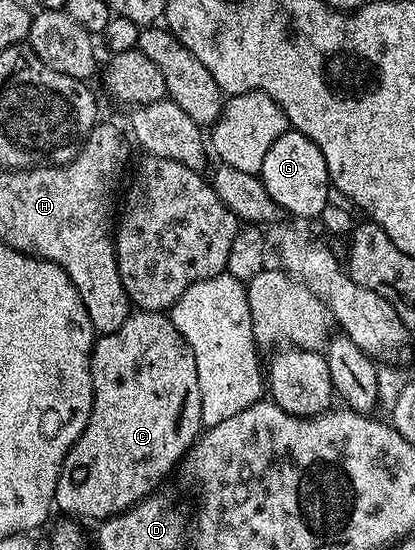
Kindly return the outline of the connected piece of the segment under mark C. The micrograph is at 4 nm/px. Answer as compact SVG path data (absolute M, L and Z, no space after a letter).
M153 310L133 312L125 320L125 324L121 324L121 328L117 328L117 332L96 337L95 346L91 350L91 383L95 389L91 415L81 432L81 436L72 444L65 456L61 476L57 480L57 488L55 489L54 505L60 506L67 513L64 515L74 516L79 520L84 520L83 518L102 520L112 518L114 514L124 514L130 506L135 506L144 498L156 493L162 487L159 485L166 480L167 473L175 465L176 469L184 461L187 451L195 445L196 438L204 429L203 413L201 412L201 388L197 380L197 360L193 360L193 348L189 348L185 336L181 336L181 332L177 332L177 328L171 323L171 319L166 313Z

